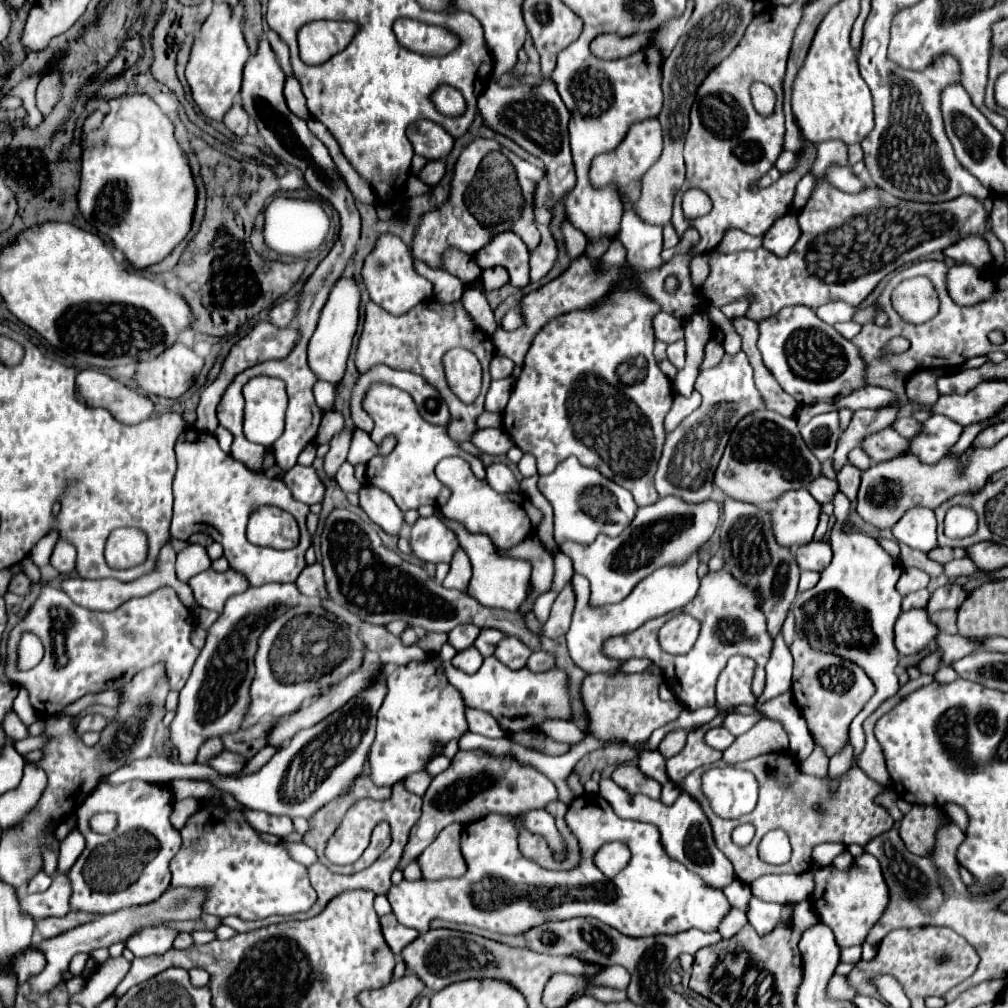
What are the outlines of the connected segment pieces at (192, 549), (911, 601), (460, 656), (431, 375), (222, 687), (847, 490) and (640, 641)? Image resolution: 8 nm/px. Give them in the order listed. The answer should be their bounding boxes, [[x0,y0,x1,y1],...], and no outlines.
[[175,544,210,582],[902,589,930,611],[452,647,482,673],[356,301,494,441],[170,585,300,763],[838,463,860,501],[604,569,772,709]]

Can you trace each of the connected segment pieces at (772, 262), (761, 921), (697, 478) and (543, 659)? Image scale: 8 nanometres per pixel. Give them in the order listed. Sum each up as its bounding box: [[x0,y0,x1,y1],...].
[[702,139,1004,319],[748,897,792,935],[656,351,764,503],[526,651,554,673]]

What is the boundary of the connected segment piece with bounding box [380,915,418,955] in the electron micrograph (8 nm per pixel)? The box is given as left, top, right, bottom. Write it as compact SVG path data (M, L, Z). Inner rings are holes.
M394 915L380 917L380 927L382 927L382 935L384 935L384 939L394 955L400 955L400 951L418 937L416 929L400 925Z

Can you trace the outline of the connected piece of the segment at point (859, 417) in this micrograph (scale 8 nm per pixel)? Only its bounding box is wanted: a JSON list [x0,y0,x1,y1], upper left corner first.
[834,401,902,471]

